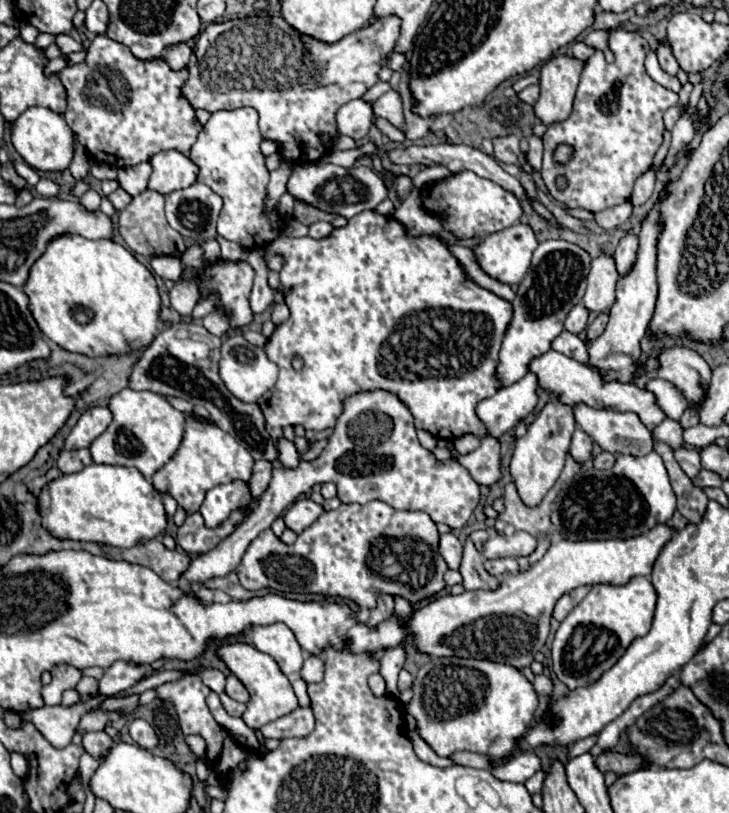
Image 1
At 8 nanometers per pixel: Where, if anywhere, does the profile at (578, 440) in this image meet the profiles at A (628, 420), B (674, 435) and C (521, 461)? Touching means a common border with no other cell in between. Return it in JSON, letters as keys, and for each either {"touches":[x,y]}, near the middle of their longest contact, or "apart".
{"A":{"touches":[587,434]},"B":"apart","C":{"touches":[571,439]}}

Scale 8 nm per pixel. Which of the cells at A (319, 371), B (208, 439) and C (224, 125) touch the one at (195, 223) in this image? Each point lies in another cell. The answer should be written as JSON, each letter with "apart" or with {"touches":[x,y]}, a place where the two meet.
{"A":"apart","B":"apart","C":{"touches":[220,198]}}

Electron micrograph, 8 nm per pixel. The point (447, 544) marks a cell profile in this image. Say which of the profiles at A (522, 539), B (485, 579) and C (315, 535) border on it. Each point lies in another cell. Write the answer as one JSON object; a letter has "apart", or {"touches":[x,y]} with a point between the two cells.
{"A":"apart","B":{"touches":[462,555]},"C":{"touches":[441,554]}}

